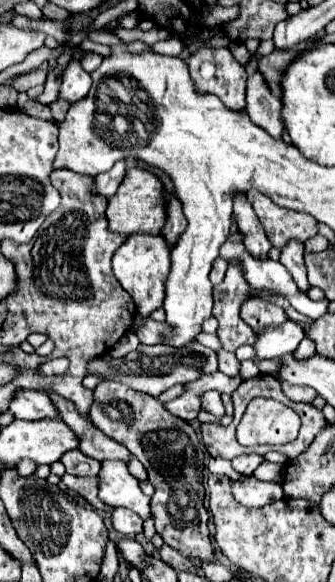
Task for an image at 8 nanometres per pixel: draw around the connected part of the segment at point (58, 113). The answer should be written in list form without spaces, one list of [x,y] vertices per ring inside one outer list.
[[[57,99],[57,101],[53,101],[49,107],[51,107],[51,113],[53,113],[53,119],[57,121],[57,123],[61,123],[63,119],[65,119],[65,115],[67,115],[67,111],[69,111],[69,101],[65,101],[65,99]]]

